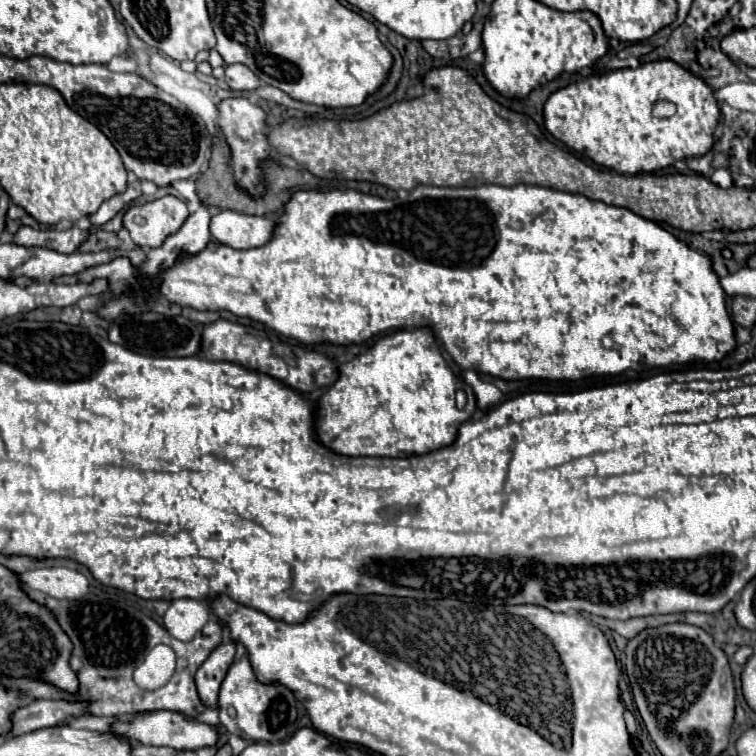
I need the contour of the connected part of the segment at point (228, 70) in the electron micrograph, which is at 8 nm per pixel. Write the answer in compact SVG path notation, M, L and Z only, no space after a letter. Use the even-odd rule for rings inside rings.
M241 63L225 67L225 83L233 91L253 91L261 85L259 77L249 67L245 67Z

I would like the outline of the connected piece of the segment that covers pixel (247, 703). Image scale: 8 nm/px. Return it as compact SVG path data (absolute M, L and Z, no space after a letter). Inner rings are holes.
M247 655L231 663L221 683L217 709L219 709L221 725L227 729L227 733L239 735L249 741L281 743L295 733L297 705L295 705L295 697L291 689L287 689L281 683L261 683L253 673L253 667ZM219 703L221 703L221 709L219 709Z

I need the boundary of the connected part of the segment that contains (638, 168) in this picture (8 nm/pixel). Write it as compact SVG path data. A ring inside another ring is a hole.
M651 61L643 63L637 69L617 69L603 75L587 77L567 85L565 89L555 91L545 103L545 127L553 137L557 137L569 149L579 153L583 145L585 155L593 159L597 165L603 165L617 173L631 175L659 171L673 165L679 159L707 155L715 145L713 133L719 119L721 111L717 107L715 89L707 85L701 77L695 77L693 73L687 73L687 69L683 69L681 65L675 65L675 61ZM657 101L675 103L677 113L667 119L655 117L651 111Z

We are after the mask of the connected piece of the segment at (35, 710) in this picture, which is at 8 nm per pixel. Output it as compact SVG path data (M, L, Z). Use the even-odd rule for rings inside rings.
M65 699L33 701L17 709L15 715L11 717L13 719L11 735L23 735L35 729L55 727L69 717L81 717L87 711L87 707L89 707L89 701L65 701Z

